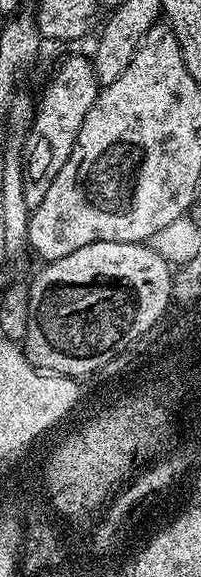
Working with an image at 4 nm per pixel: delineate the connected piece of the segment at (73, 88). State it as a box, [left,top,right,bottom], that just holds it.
[22,56,99,210]

